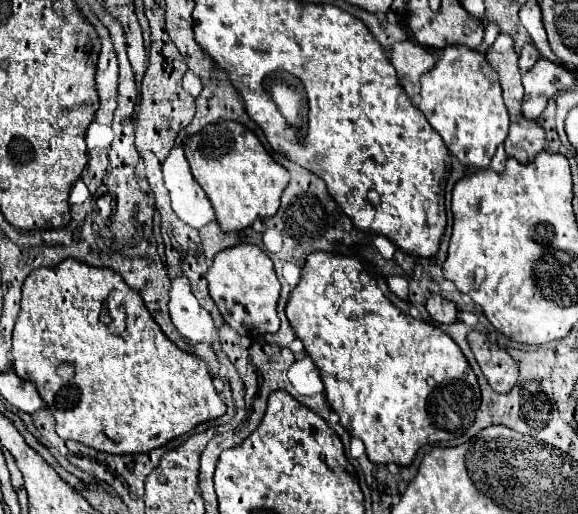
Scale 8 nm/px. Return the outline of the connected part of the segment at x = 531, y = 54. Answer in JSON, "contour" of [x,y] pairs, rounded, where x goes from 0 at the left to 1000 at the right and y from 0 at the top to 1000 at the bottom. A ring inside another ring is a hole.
{"contour":[[[908,84],[905,95],[901,95],[901,107],[898,107],[898,130],[901,138],[912,138],[919,134],[919,126],[933,115],[933,99],[926,95],[922,84]]]}

